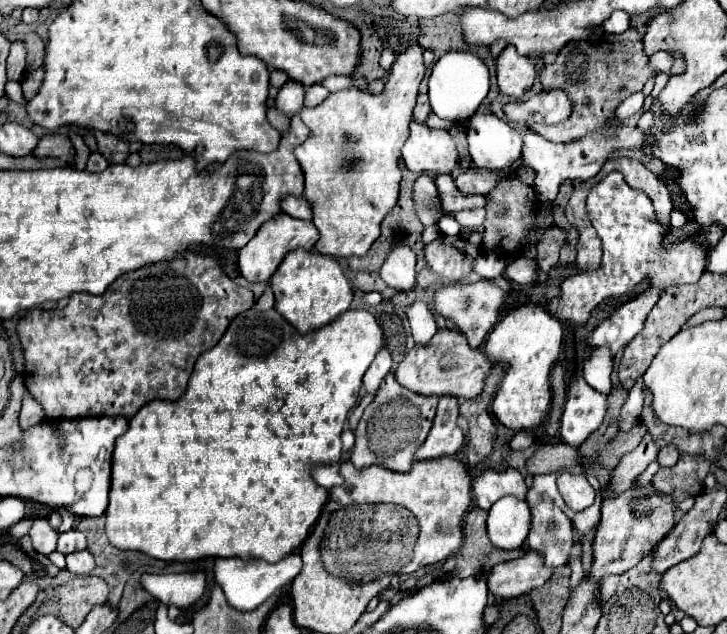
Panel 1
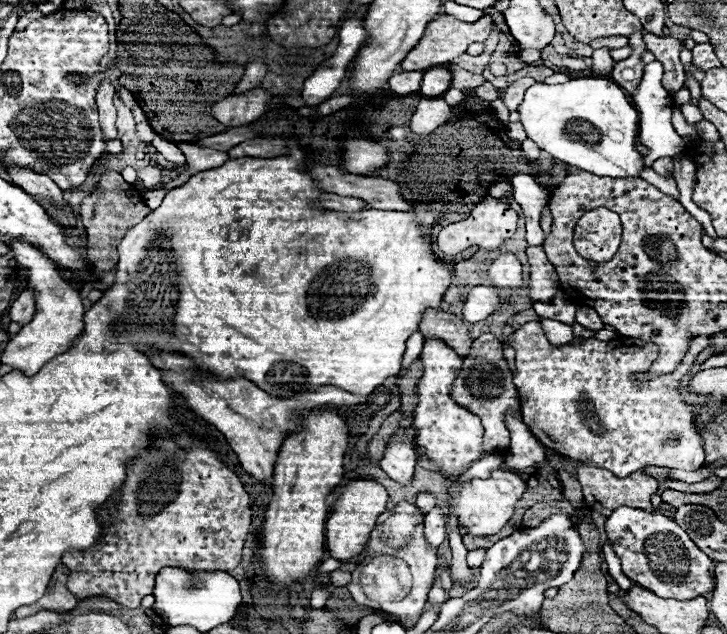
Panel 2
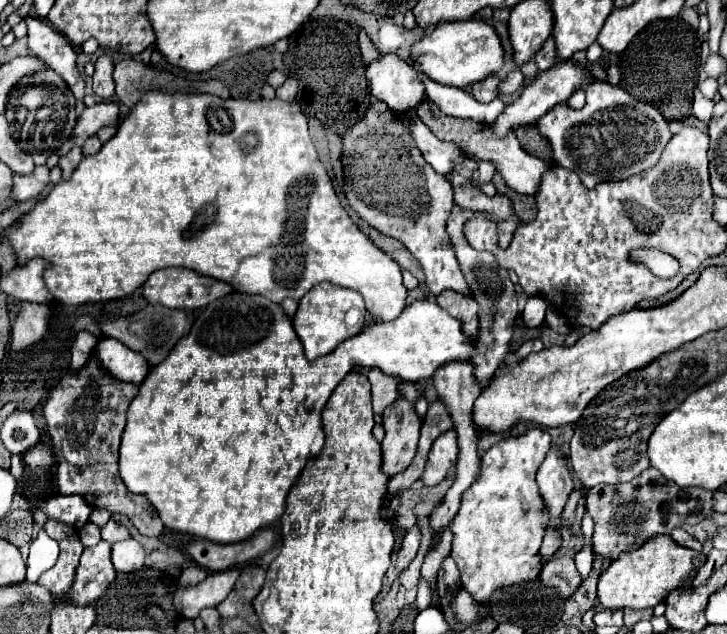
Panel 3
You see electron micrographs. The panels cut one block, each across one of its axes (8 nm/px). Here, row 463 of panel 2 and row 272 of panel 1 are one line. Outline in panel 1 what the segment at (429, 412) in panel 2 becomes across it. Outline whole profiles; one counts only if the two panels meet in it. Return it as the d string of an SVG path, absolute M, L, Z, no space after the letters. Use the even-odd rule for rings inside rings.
M440 236L434 242L424 246L424 260L428 264L428 268L448 280L464 280L464 276L468 276L472 272L472 262L474 256L468 254L470 250L454 246L454 244L466 244L462 242L462 238L448 238L448 236Z

